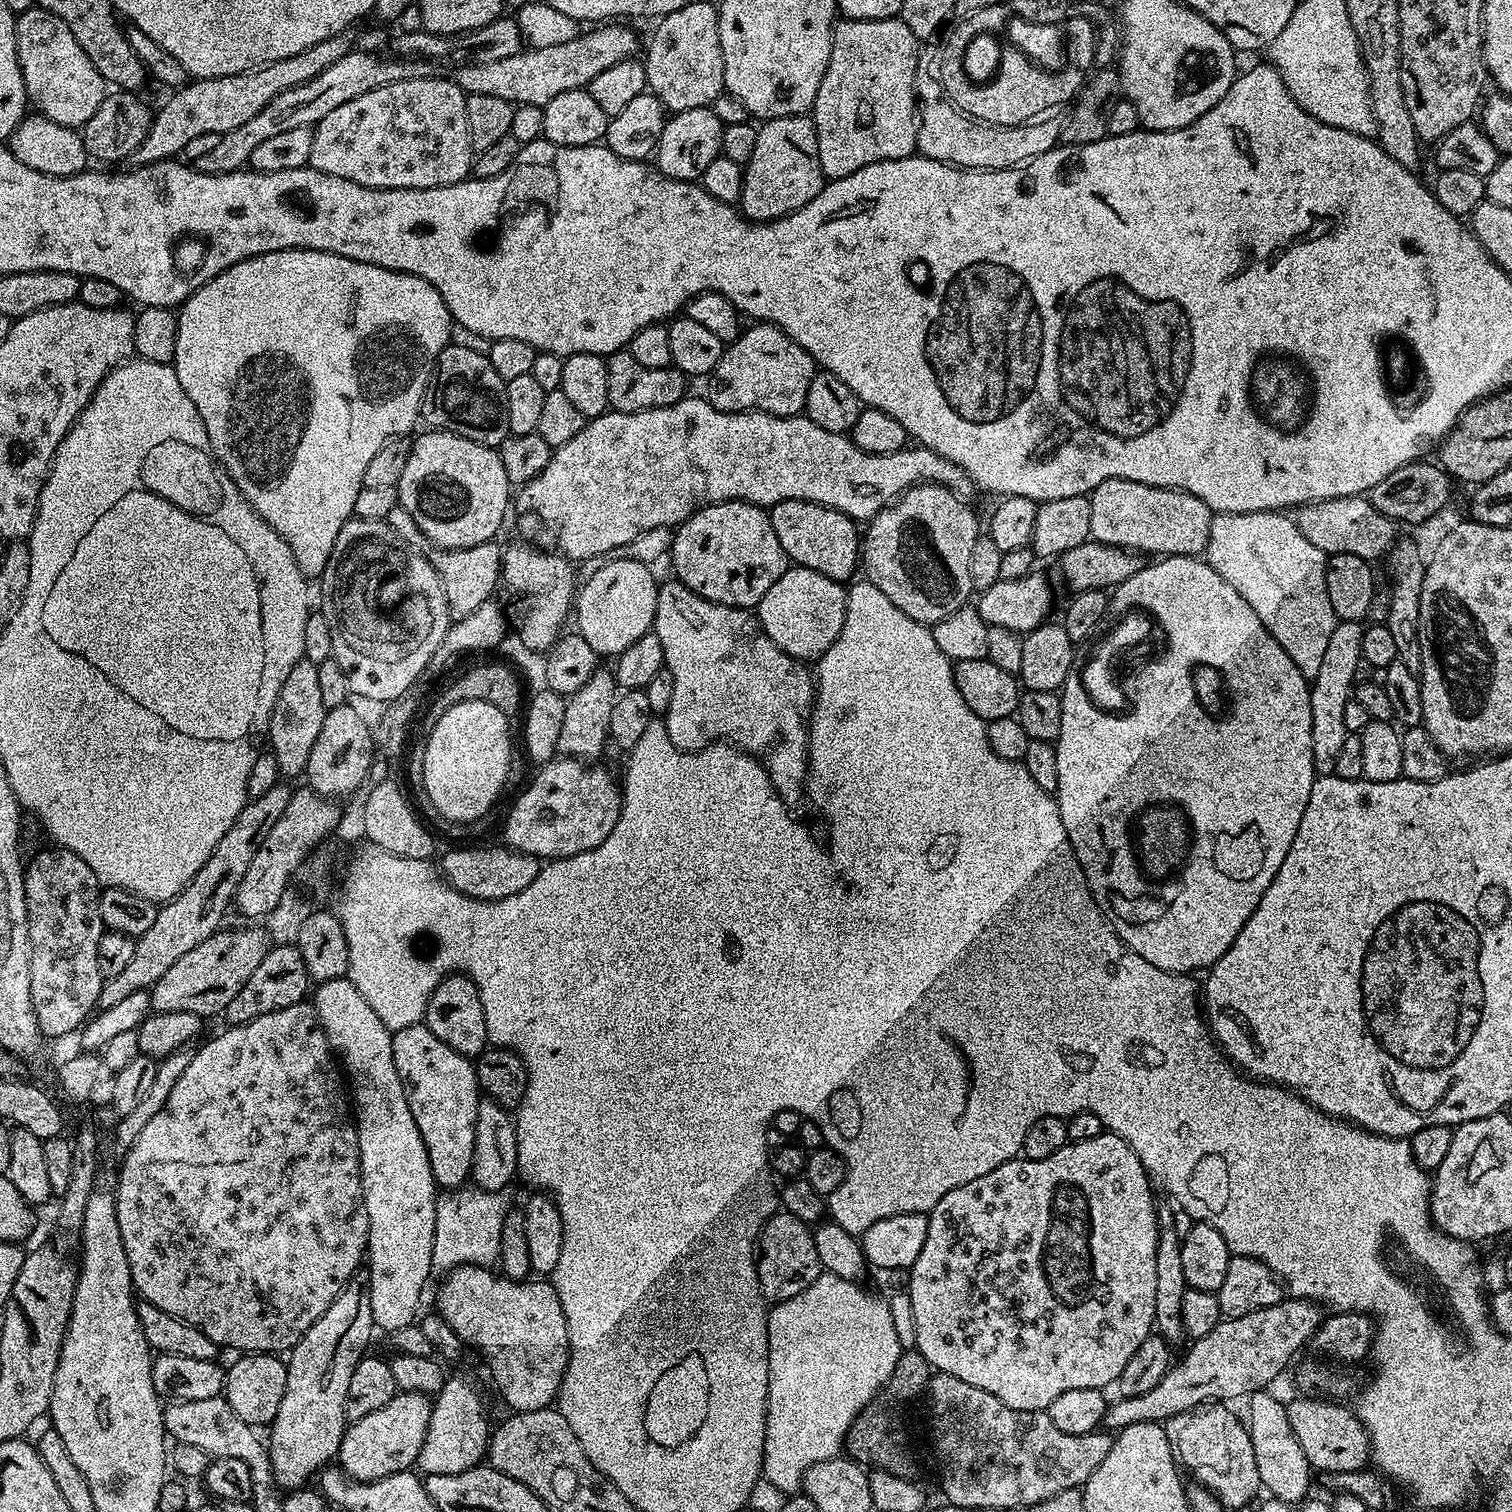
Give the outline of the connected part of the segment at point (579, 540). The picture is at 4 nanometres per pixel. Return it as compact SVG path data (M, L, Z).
M689 395L685 399L674 402L674 406L662 406L661 408L642 410L641 412L613 412L609 410L603 416L591 417L585 423L584 428L578 430L578 434L574 434L574 438L570 438L570 442L566 442L561 448L553 451L550 462L546 462L546 470L542 470L542 474L538 474L538 478L534 478L531 484L523 485L517 491L520 492L517 496L515 493L516 528L524 535L521 537L541 550L548 550L554 546L559 555L567 556L573 562L583 562L586 558L594 558L595 556L607 557L610 550L614 550L618 546L626 546L631 540L638 538L638 534L646 534L646 530L679 526L685 520L691 518L696 513L697 508L705 508L707 504L721 504L727 500L744 500L748 504L759 504L761 506L771 506L787 500L805 500L806 502L814 502L838 510L857 522L867 522L873 516L877 516L883 508L888 507L897 496L902 495L905 490L913 488L916 484L925 482L942 484L957 494L964 494L967 488L971 489L973 487L972 479L957 464L942 458L942 454L923 446L905 446L898 452L874 454L862 450L847 435L822 430L822 426L818 426L818 422L814 422L810 417L803 414L799 416L775 416L769 412L755 410L750 412L723 412L715 408L713 404L708 403L707 399L700 397L699 400L698 397L691 396Z

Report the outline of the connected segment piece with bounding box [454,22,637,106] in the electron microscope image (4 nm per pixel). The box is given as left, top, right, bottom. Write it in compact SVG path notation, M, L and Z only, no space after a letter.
M608 22L603 26L596 26L593 32L581 31L570 42L562 42L558 46L544 46L542 48L529 47L527 50L514 54L514 58L502 58L502 62L486 62L485 64L461 64L455 69L454 79L456 85L464 91L465 94L494 94L494 98L502 98L503 100L509 100L514 106L522 104L539 104L541 106L550 102L550 98L558 98L558 94L566 94L566 90L578 90L579 88L587 89L588 84L594 78L598 78L598 74L602 74L602 70L607 70L609 66L614 66L614 62L622 62L623 60L633 59L637 55L636 53L636 36L628 28L623 28L623 23L620 22Z

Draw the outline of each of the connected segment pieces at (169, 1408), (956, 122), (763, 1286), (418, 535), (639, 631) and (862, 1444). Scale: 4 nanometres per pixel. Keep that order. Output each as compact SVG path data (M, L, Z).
M222 1396L214 1398L175 1401L165 1407L165 1433L175 1442L201 1447L213 1458L239 1458L250 1468L251 1486L276 1486L273 1466L265 1441L255 1433L255 1427L244 1423L231 1410Z
M921 75L916 81L916 94L918 97L918 123L916 126L916 152L921 156L937 160L943 164L953 164L955 168L975 168L982 172L1014 168L1033 160L1038 154L1046 154L1051 148L1061 143L1061 123L1046 120L1045 112L1033 112L1023 120L1016 121L1009 128L997 128L995 124L986 124L983 120L974 120L960 108L953 104L945 85L935 75Z
M777 1210L758 1232L758 1255L756 1273L760 1293L765 1301L777 1302L801 1294L810 1287L822 1273L818 1246L814 1246L813 1229L803 1224L794 1214Z
M398 502L394 510L390 510L387 521L390 530L398 534L398 538L407 548L420 556L425 556L430 566L434 566L442 582L442 590L446 594L448 611L453 617L474 614L474 610L478 610L482 602L493 599L492 591L495 590L496 583L499 585L502 580L502 548L496 540L487 540L469 548L440 548L436 544L431 544L426 534L418 530L418 522L414 522L414 518L410 518L410 513Z
M608 560L601 563L593 576L587 577L579 585L574 597L575 631L582 638L586 638L590 650L594 650L597 657L615 658L622 650L626 650L626 646L630 646L638 638L645 636L647 632L653 631L652 623L658 606L658 580L652 577L652 571L653 569L649 565L637 560Z
M904 1350L894 1366L893 1373L880 1392L865 1406L857 1417L849 1432L845 1434L843 1451L861 1466L869 1466L881 1472L889 1472L895 1476L915 1477L916 1460L912 1457L912 1448L908 1445L908 1432L904 1429L904 1407L911 1400L925 1395L928 1380L934 1375L928 1367L926 1358L915 1350Z

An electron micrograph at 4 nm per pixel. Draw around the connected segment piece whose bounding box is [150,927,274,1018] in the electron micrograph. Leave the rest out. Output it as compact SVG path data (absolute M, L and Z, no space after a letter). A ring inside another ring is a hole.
M228 928L214 933L206 942L198 942L194 950L182 954L162 978L150 989L150 1008L153 1013L187 1010L190 1014L198 1014L205 1018L219 1017L226 1006L230 1006L230 998L246 986L246 978L254 974L258 962L266 958L274 940L268 937L264 928Z

